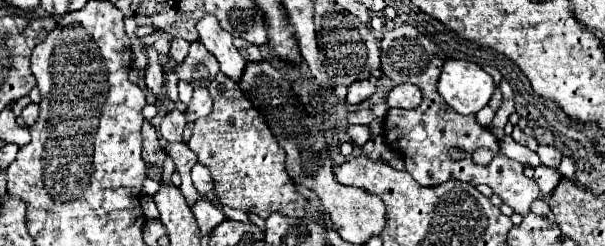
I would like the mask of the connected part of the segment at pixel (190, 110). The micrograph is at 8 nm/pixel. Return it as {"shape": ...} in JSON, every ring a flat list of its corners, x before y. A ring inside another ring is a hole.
{"shape":[[196,90,194,94,192,94,192,100,190,100,190,104,188,104,188,108,186,108,186,118,188,118,188,122,194,122,194,120,198,120,198,118,202,118,202,116,208,116,212,112,212,100,210,100,210,94,208,94,208,90]]}

